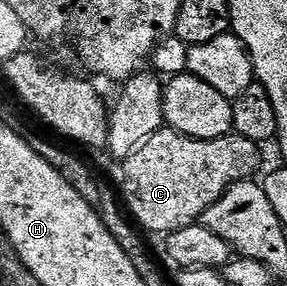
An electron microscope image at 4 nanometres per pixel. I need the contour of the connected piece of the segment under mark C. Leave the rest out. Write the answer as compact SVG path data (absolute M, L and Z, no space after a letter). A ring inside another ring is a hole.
M165 125L142 149L123 159L123 206L145 232L157 231L164 237L169 231L186 229L203 220L204 211L231 187L255 176L252 174L260 167L260 151L257 143L235 133L221 139L191 139Z

